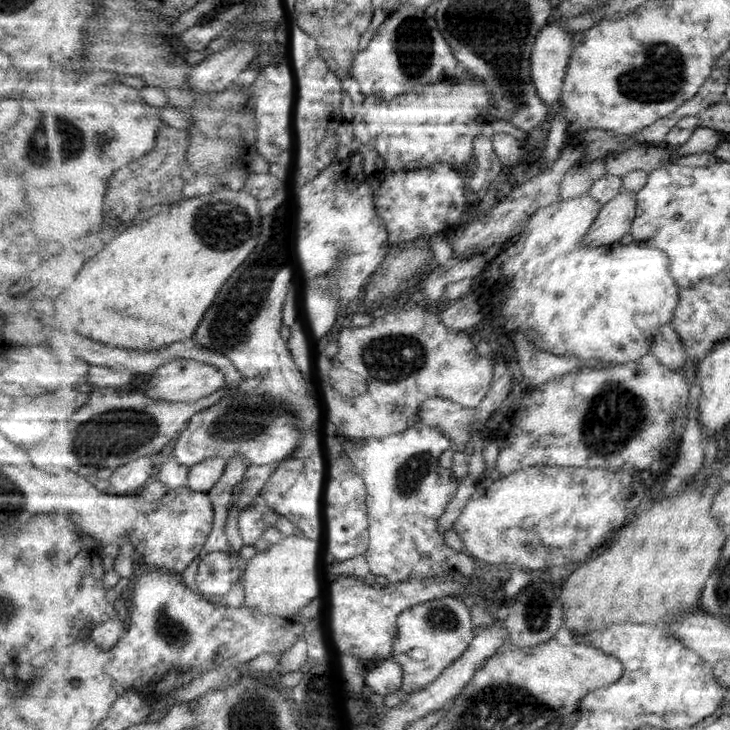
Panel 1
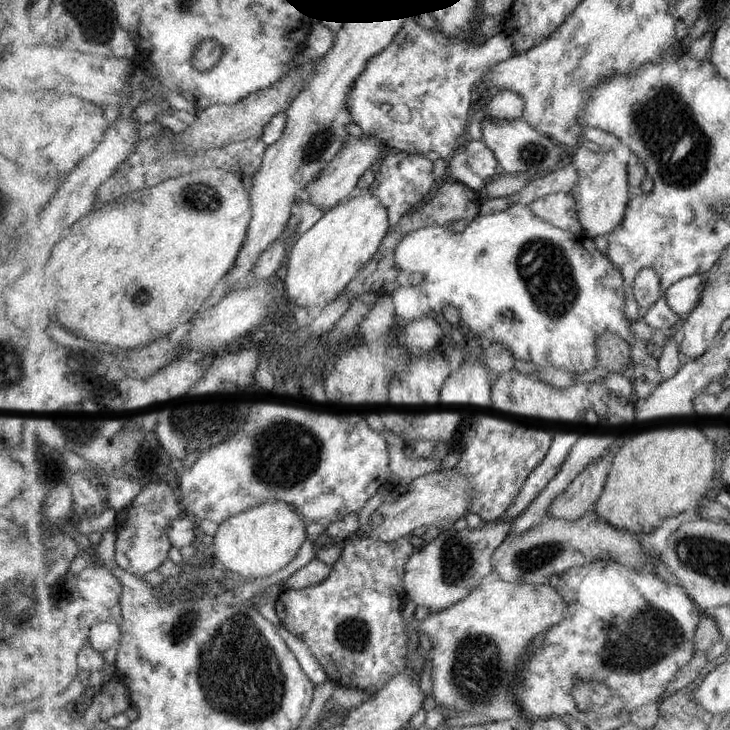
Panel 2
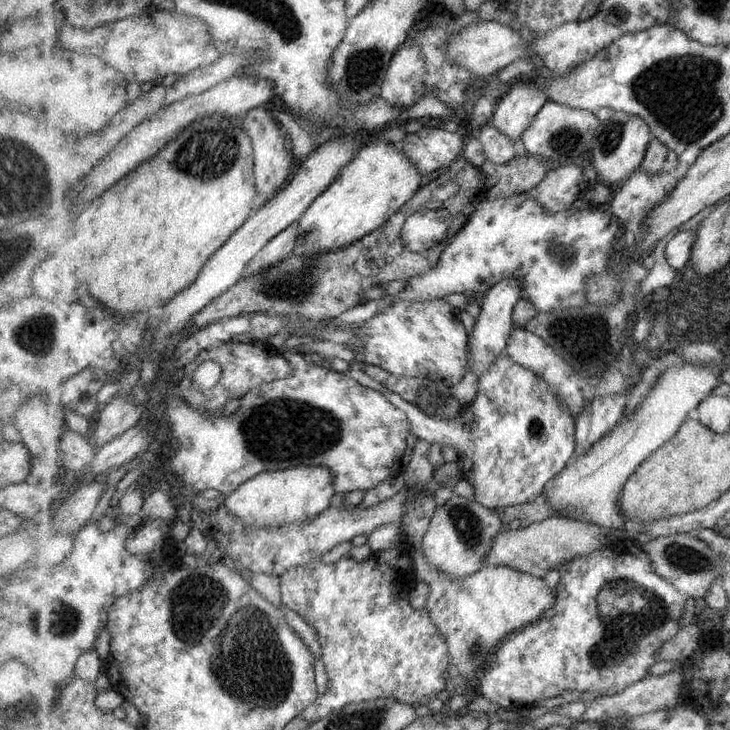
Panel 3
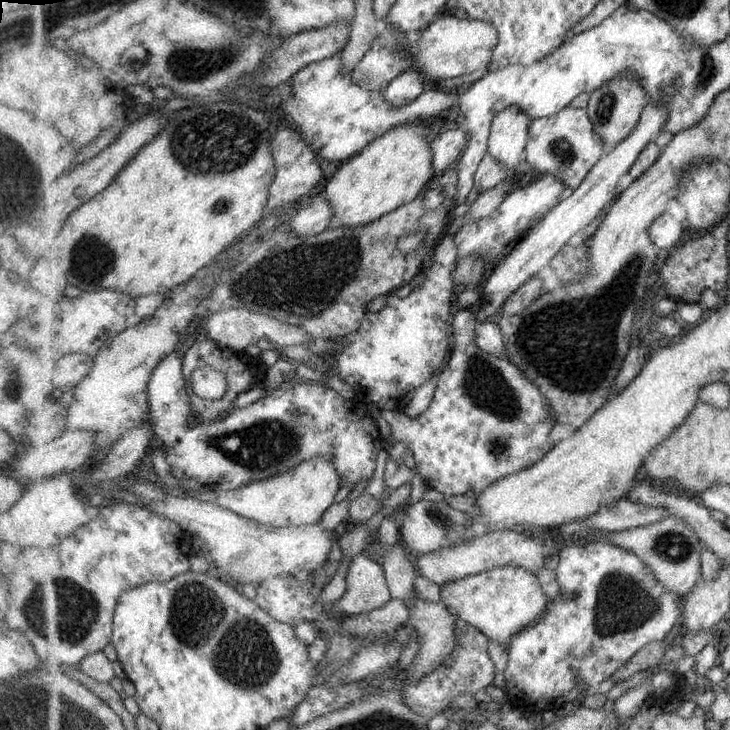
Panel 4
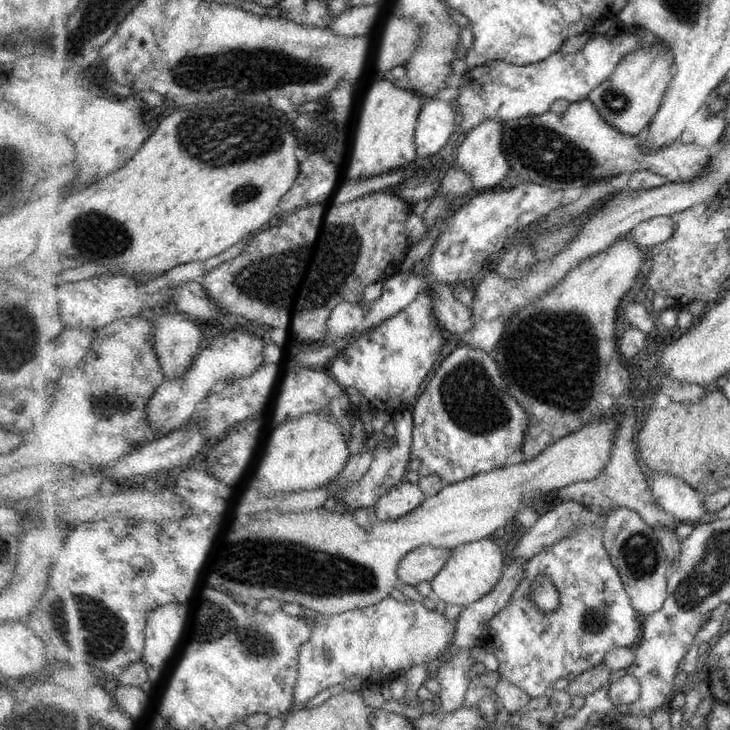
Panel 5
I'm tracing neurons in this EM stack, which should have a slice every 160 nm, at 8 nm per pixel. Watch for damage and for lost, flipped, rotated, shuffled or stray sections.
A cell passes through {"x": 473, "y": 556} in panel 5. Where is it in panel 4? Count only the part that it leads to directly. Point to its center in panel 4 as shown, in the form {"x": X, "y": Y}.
{"x": 501, "y": 604}

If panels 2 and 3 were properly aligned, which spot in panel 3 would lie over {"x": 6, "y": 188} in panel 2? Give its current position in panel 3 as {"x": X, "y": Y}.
{"x": 31, "y": 160}

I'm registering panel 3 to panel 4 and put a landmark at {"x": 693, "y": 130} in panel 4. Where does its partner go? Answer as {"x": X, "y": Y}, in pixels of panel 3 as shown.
{"x": 709, "y": 146}

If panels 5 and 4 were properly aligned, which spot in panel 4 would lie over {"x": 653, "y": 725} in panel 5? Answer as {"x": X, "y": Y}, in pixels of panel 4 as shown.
{"x": 676, "y": 711}

